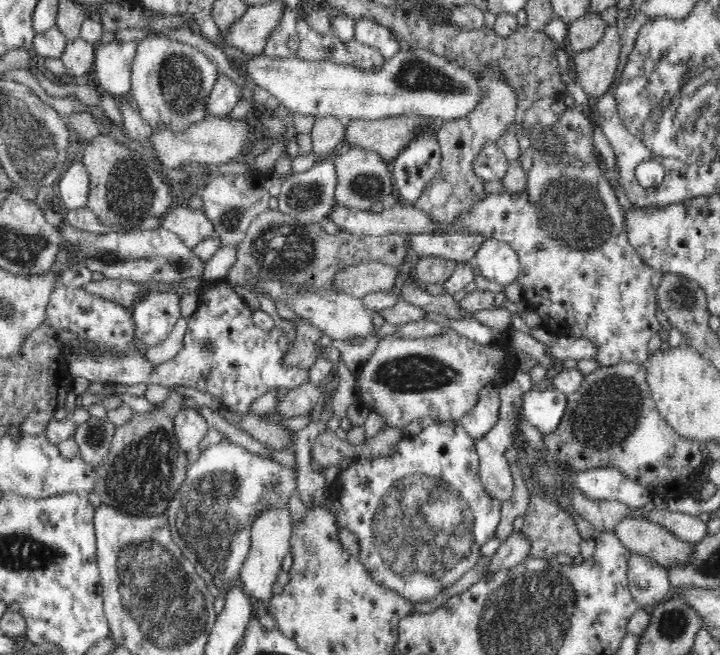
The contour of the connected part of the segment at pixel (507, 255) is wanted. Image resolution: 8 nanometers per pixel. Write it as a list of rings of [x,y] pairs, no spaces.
[[[487,237],[475,251],[471,261],[481,275],[492,282],[506,286],[518,276],[519,260],[516,251],[506,242]]]

